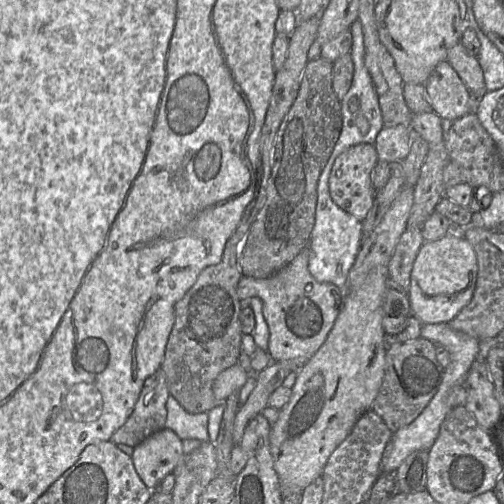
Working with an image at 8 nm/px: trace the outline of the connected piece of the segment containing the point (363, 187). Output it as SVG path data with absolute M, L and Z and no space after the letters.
M360 143L349 147L335 160L329 176L329 193L333 202L345 212L363 221L373 205L375 190L372 185L371 173L378 162L374 144Z

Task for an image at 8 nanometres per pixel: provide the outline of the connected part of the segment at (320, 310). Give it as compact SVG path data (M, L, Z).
M309 249L301 250L285 267L264 278L242 276L237 295L240 300L258 297L269 329L268 353L273 361L296 363L301 369L324 343L342 306L345 289L318 282L308 270Z

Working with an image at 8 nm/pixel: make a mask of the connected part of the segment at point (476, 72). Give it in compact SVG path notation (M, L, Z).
M461 42L448 50L446 58L472 96L480 97L487 92L477 57L472 55Z

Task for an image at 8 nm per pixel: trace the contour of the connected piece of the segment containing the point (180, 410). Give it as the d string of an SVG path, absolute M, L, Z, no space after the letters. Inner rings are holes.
M169 394L165 428L174 431L181 440L209 441L207 412L189 413Z

